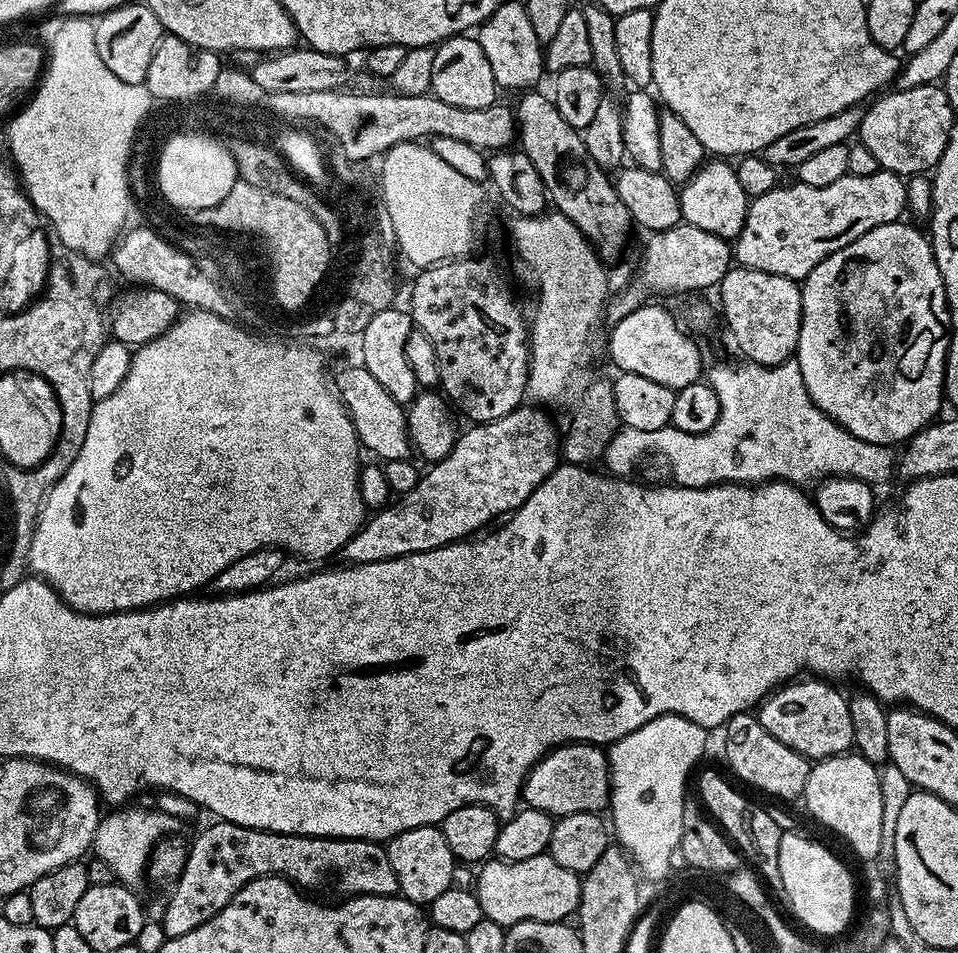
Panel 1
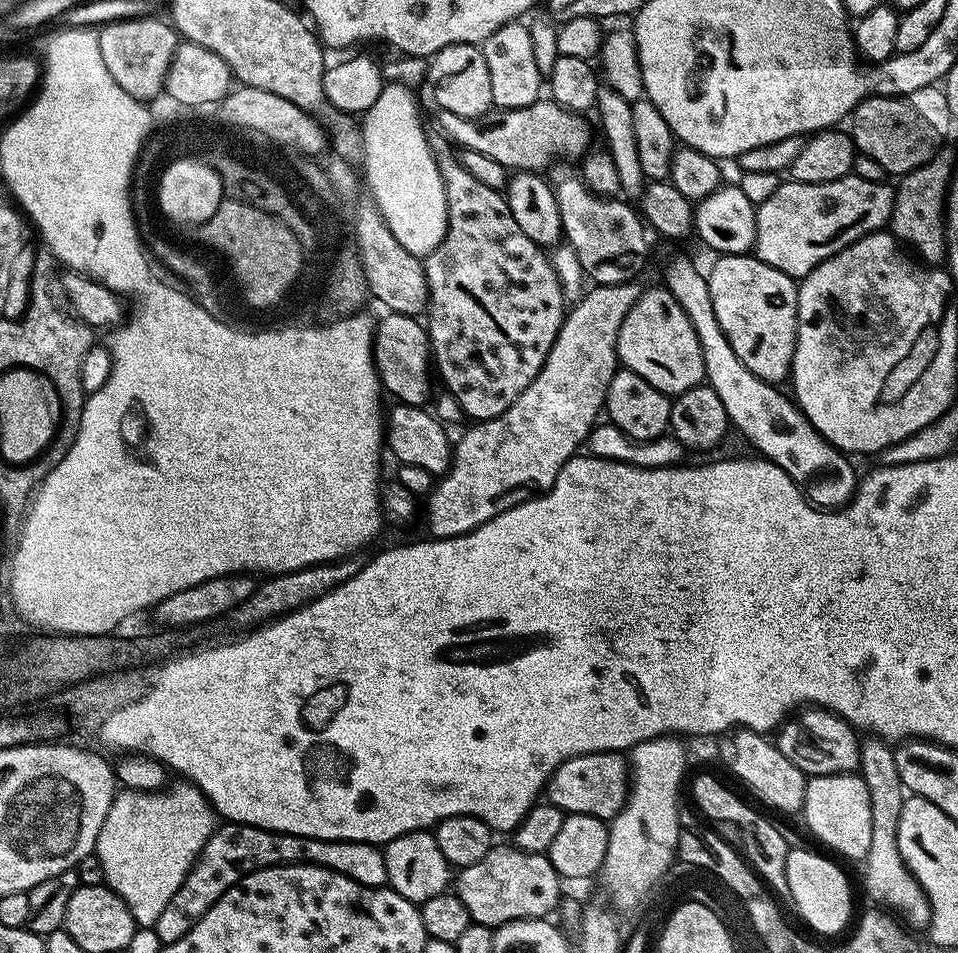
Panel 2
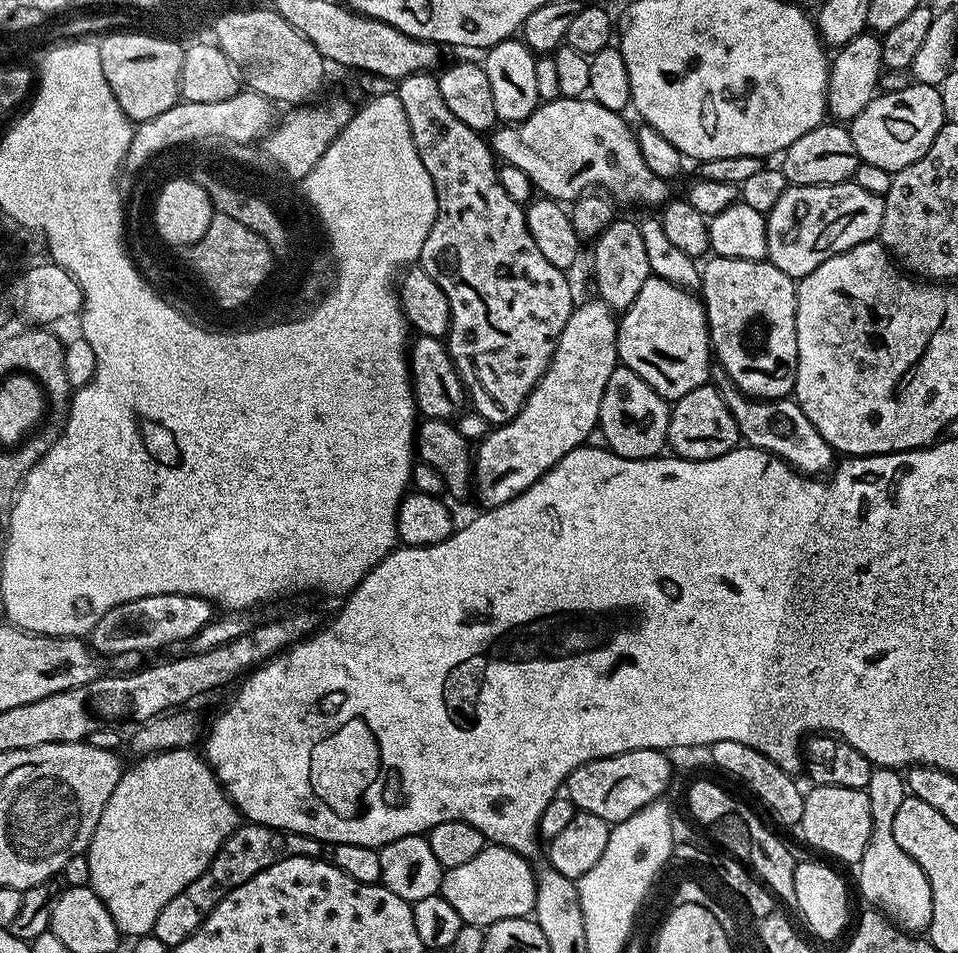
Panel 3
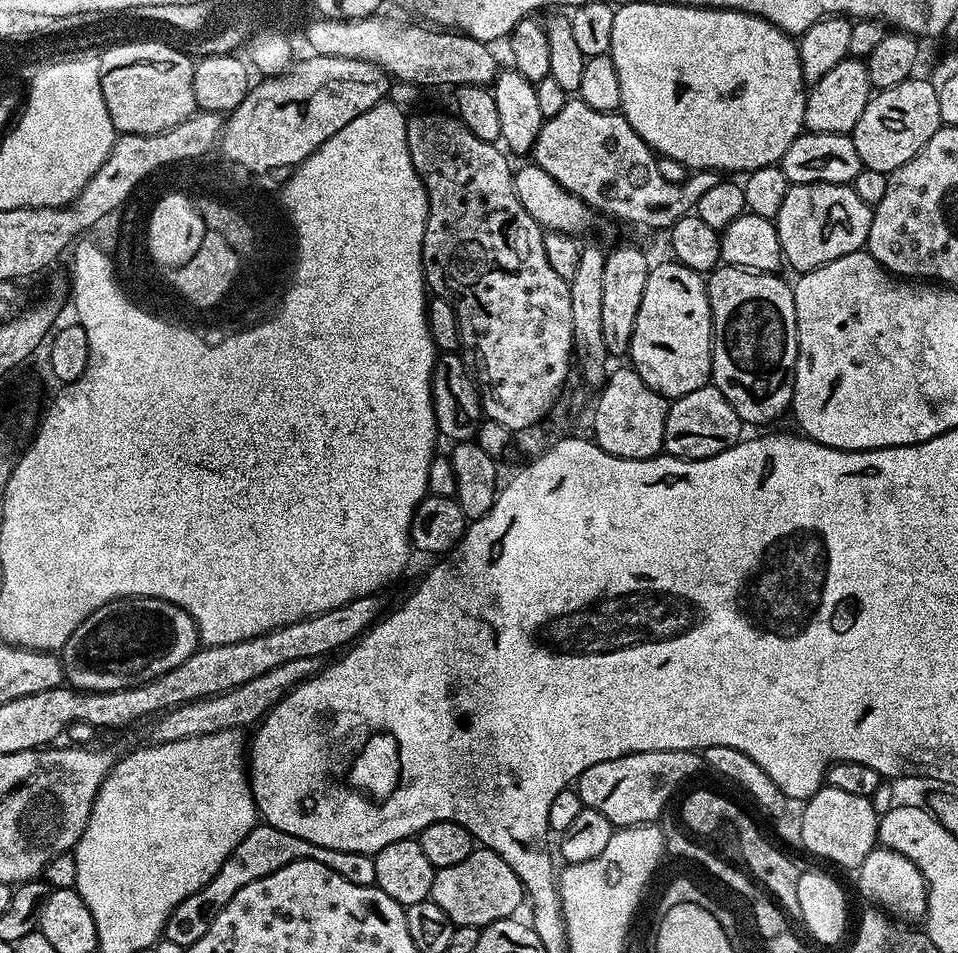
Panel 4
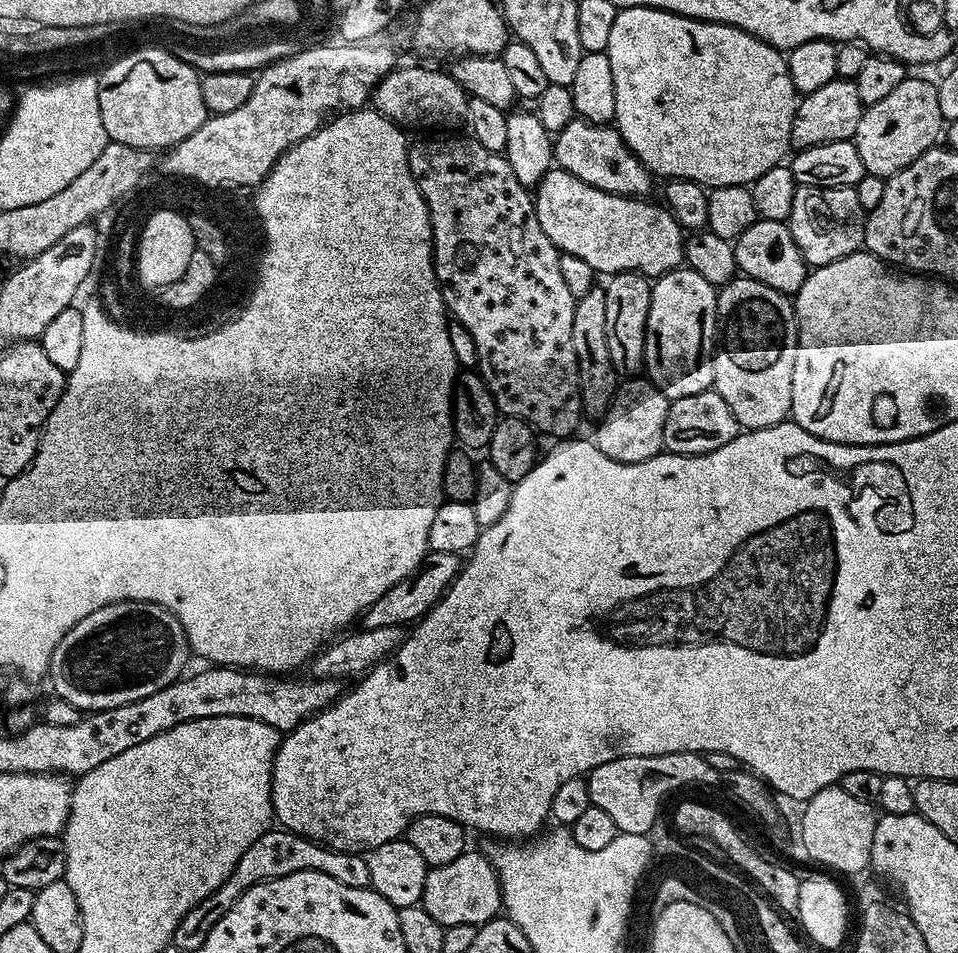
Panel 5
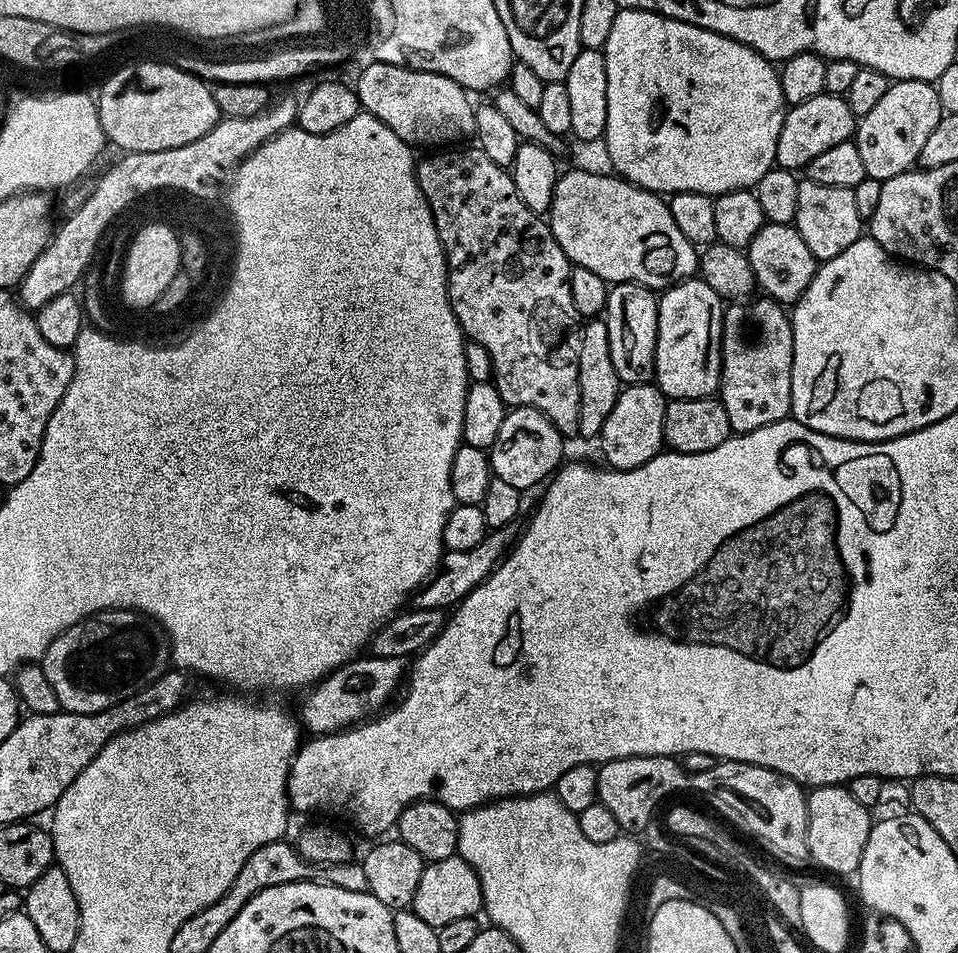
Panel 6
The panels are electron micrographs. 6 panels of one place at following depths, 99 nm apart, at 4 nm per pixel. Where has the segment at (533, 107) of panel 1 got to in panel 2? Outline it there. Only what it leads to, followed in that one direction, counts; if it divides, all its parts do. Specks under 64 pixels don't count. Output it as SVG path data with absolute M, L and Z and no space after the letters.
M579 175L564 176L555 181L558 198L558 214L562 214L562 226L567 247L578 254L578 262L582 266L585 277L593 285L626 284L637 279L636 275L644 268L644 259L648 256L648 240L644 237L646 225L637 209L624 198L605 198L601 193L592 192L584 185Z

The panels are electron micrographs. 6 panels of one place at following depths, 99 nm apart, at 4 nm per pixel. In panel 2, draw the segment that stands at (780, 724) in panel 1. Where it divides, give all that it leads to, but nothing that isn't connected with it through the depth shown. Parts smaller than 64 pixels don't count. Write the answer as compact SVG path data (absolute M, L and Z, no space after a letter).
M815 706L805 707L788 717L780 725L774 736L778 751L798 766L808 778L829 776L830 774L852 774L860 766L860 746L862 743L857 729L853 728L836 712Z

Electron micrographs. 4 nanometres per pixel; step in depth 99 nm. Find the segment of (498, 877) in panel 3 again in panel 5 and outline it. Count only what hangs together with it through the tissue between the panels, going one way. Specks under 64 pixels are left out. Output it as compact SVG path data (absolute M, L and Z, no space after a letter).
M465 851L464 855L454 858L454 862L446 862L446 866L429 868L426 874L426 886L422 890L420 904L434 918L434 922L450 926L463 924L484 924L495 920L501 915L502 901L500 898L500 880L492 861L483 851Z

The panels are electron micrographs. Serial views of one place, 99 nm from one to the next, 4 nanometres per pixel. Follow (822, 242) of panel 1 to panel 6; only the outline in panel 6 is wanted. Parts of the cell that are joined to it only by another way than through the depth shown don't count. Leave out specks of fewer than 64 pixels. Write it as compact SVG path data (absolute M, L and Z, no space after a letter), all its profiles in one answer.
M804 178L798 186L798 214L794 227L798 234L802 234L802 242L810 246L810 254L814 254L817 261L823 262L842 254L846 246L850 246L862 235L862 218L858 214L858 205L854 203L851 188L838 186L822 186L818 182Z

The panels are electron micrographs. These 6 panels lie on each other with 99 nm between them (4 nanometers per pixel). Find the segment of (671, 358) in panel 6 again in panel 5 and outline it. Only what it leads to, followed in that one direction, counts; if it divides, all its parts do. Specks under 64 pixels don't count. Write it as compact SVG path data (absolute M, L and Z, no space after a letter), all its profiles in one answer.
M681 266L655 277L650 294L650 314L646 318L644 339L644 372L669 401L686 398L686 394L702 394L713 387L714 354L716 353L717 289L702 274Z

